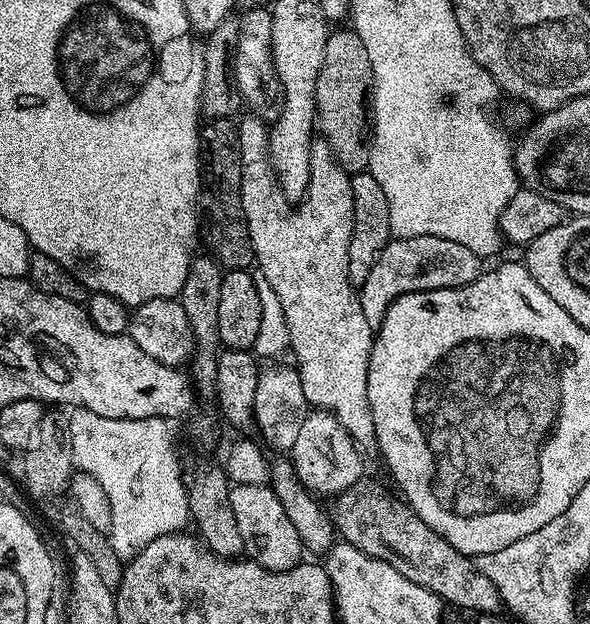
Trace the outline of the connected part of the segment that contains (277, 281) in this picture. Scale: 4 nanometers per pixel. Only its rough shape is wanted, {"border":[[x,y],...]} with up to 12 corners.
{"border":[[313,145],[292,212],[242,175],[307,402],[376,445],[375,330],[349,281],[351,176]]}

